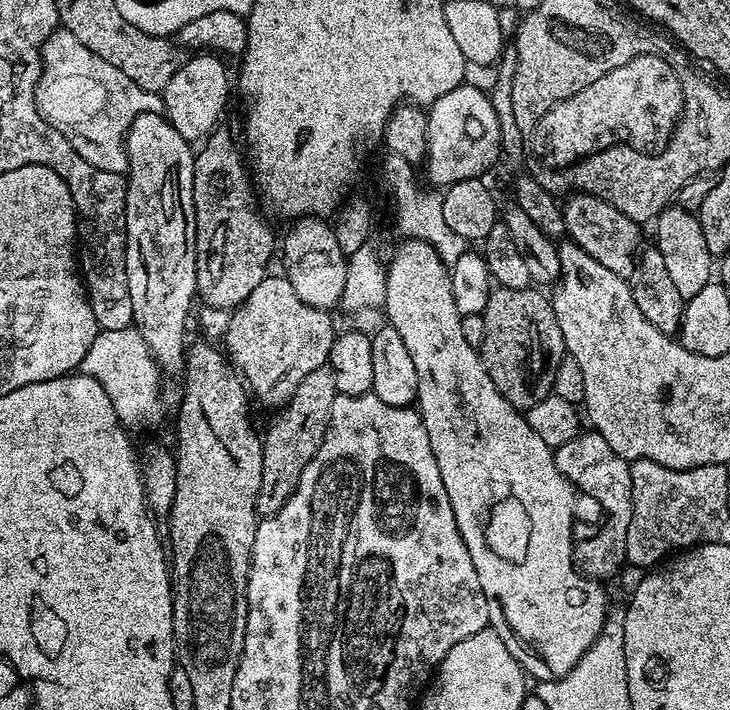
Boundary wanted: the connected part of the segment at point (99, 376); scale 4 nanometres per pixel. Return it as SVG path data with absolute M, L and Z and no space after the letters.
M135 326L97 331L90 350L86 350L86 358L82 358L79 371L102 382L106 398L110 398L125 428L135 430L139 424L152 424L162 413L162 373Z

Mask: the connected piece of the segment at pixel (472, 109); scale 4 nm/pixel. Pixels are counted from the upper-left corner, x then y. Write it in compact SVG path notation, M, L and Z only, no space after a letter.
M466 83L459 84L450 94L442 94L427 109L428 154L422 161L422 169L428 175L429 185L447 186L459 180L475 180L483 177L484 171L500 156L500 116L492 105L491 95L482 89L475 89Z

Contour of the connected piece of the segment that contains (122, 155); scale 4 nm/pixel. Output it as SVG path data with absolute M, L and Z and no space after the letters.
M59 27L46 38L42 49L42 67L36 83L38 114L54 130L58 130L82 154L90 166L121 174L128 170L128 152L124 140L128 128L143 112L164 112L161 93L142 90L138 82L130 82L122 70L102 62L98 54L86 50L74 34Z

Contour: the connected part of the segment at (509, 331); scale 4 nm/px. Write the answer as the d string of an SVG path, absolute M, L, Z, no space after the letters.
M532 286L522 290L493 287L486 310L482 313L486 336L478 349L480 361L502 398L506 398L510 406L521 410L530 409L549 396L554 370L566 354L551 299L535 290L540 291Z

